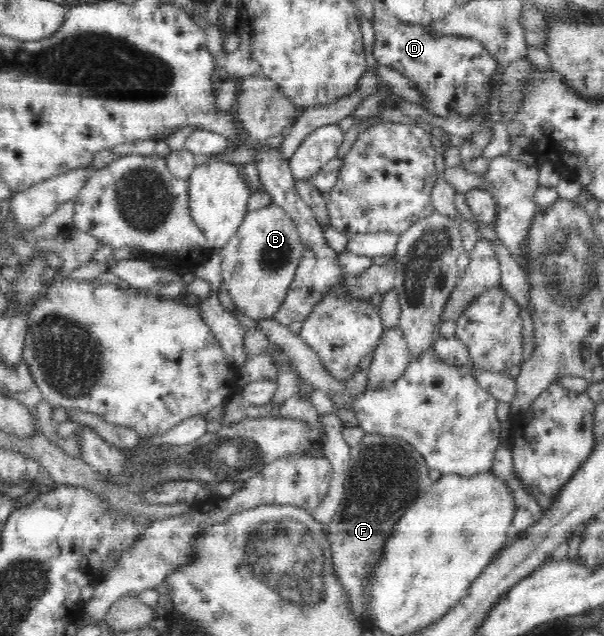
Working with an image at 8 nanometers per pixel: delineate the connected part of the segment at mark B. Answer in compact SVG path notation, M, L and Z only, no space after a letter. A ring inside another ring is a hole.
M271 202L264 208L247 211L234 236L217 250L222 255L222 289L227 290L239 312L253 319L270 318L286 298L304 250L306 247L298 237L298 229L294 221L282 207Z

